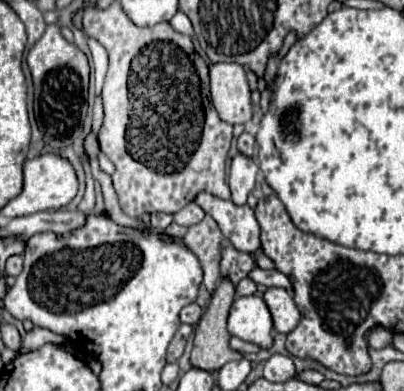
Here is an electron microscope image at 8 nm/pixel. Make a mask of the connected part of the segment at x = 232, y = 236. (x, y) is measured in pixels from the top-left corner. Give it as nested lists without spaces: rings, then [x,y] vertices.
[[[210,193],[198,195],[196,203],[208,215],[214,217],[214,221],[218,223],[224,237],[228,237],[238,251],[248,253],[248,255],[254,255],[258,251],[262,251],[260,225],[256,221],[254,211],[248,205],[238,207],[232,201],[218,199],[218,197],[210,195]]]

